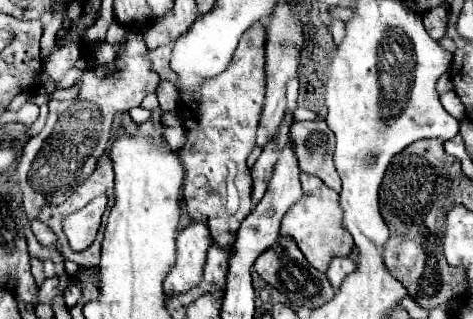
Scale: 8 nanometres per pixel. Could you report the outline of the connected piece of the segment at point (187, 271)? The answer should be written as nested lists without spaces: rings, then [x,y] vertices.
[[[193,223],[177,235],[177,263],[167,275],[163,289],[167,295],[181,295],[197,287],[203,279],[207,249],[213,245],[207,225]]]

